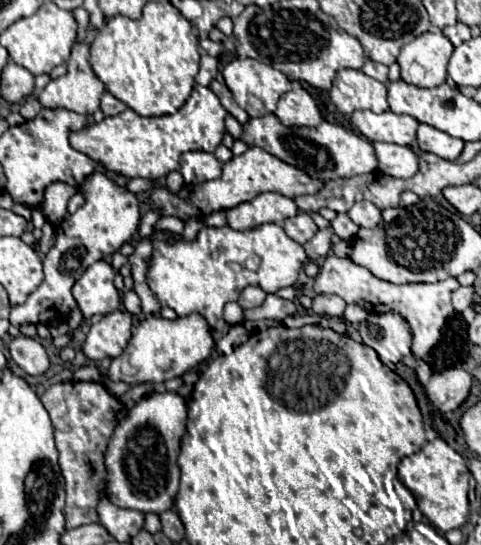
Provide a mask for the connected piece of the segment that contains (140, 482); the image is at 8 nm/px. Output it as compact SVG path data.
M154 392L146 398L142 398L128 416L116 426L108 450L106 450L106 494L108 500L112 500L120 508L134 508L144 514L154 512L160 514L164 510L170 510L174 504L174 496L178 492L178 480L180 480L180 468L176 464L178 452L180 452L180 438L186 428L186 402L182 396L174 392Z

